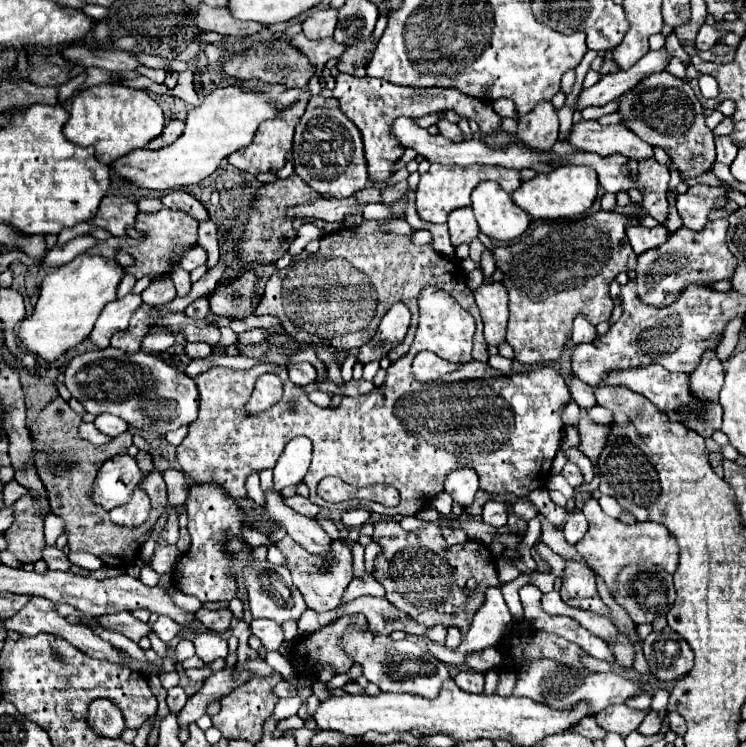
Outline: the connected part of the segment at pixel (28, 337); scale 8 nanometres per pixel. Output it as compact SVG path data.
M79 254L69 264L63 264L49 272L39 288L39 300L29 318L19 324L19 344L23 350L41 356L47 364L59 360L61 354L81 344L93 330L99 312L107 302L115 300L117 286L123 278L123 268L113 260L103 260L99 256L89 258Z

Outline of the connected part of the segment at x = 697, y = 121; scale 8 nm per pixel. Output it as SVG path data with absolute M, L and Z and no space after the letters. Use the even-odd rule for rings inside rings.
M647 76L621 96L617 112L623 116L625 128L629 128L647 144L663 148L685 178L711 170L715 162L715 138L713 132L705 126L701 102L687 82L675 76L661 76L657 86L649 86Z

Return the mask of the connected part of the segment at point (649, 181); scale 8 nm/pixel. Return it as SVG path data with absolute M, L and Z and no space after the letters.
M655 158L639 162L639 184L643 186L641 208L647 210L659 224L667 218L667 182L669 170Z

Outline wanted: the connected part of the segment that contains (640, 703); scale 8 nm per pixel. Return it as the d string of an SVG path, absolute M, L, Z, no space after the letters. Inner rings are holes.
M653 690L641 692L639 696L629 698L625 704L631 706L631 708L637 708L637 710L651 710L651 698L653 698Z

